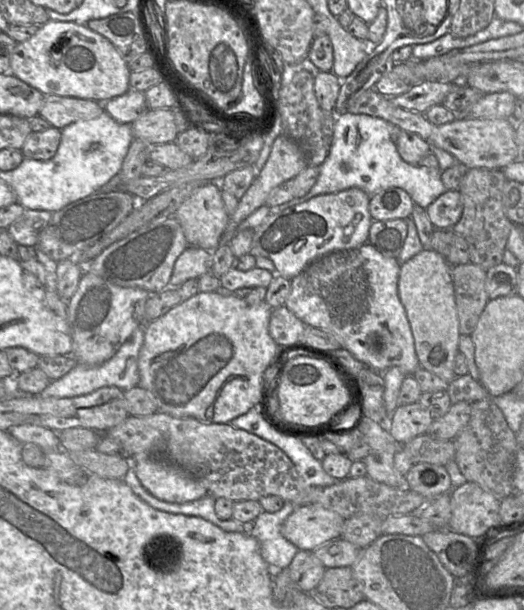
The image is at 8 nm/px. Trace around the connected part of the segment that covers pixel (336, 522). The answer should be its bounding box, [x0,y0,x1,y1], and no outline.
[281,504,345,551]

